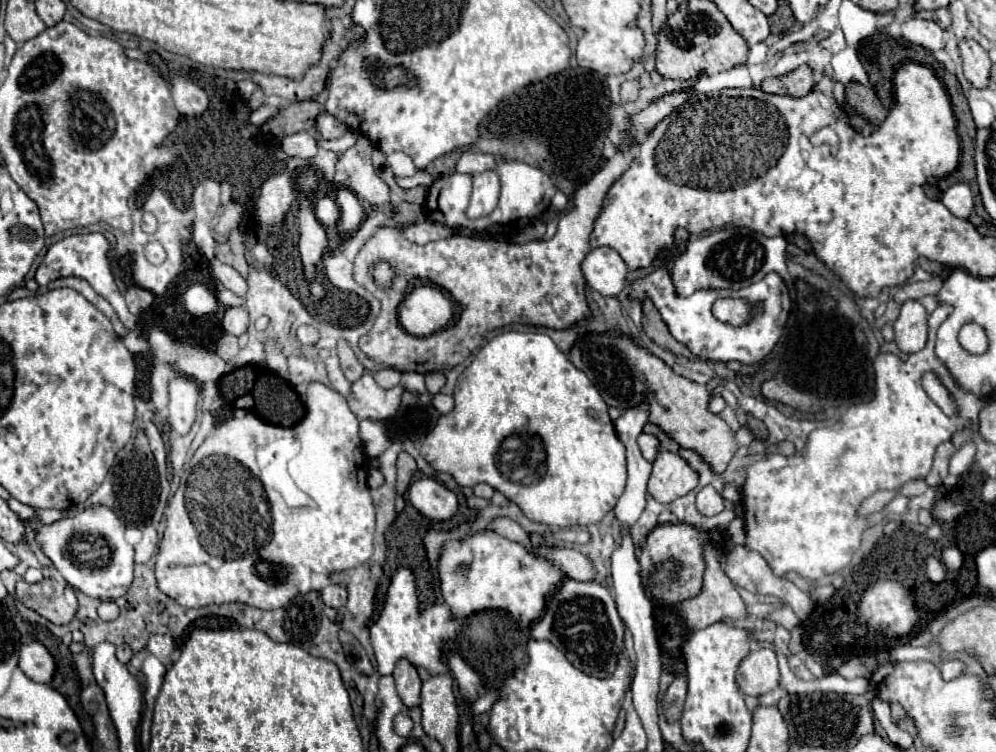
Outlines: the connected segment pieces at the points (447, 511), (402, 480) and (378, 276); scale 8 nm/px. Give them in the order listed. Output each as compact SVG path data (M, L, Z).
M433 478L415 480L409 488L409 500L423 516L433 520L447 520L459 508L457 496Z
M401 452L399 460L397 460L397 494L399 496L407 494L407 488L409 488L409 482L411 482L411 476L415 474L415 470L417 470L415 458L409 456L407 452Z
M385 262L375 264L375 266L373 266L373 278L375 278L377 284L387 286L387 284L391 282L391 278L393 278L393 270L391 270L391 266L385 264Z

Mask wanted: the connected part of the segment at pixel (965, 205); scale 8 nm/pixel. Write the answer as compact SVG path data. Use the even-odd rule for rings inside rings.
M963 182L953 184L951 188L947 188L943 192L943 204L949 208L951 214L955 214L957 218L969 218L973 212L973 194L971 188Z

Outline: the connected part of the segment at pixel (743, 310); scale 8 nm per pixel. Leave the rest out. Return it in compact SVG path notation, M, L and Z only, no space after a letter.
M723 298L717 300L713 304L713 314L715 318L729 322L733 326L739 326L743 322L747 322L749 316L749 304L745 300L731 300L731 298Z

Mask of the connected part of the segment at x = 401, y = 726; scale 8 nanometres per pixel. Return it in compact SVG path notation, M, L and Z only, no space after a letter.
M399 714L393 720L393 724L395 724L395 734L399 734L399 736L407 736L413 730L413 722L411 722L411 718L407 714Z

